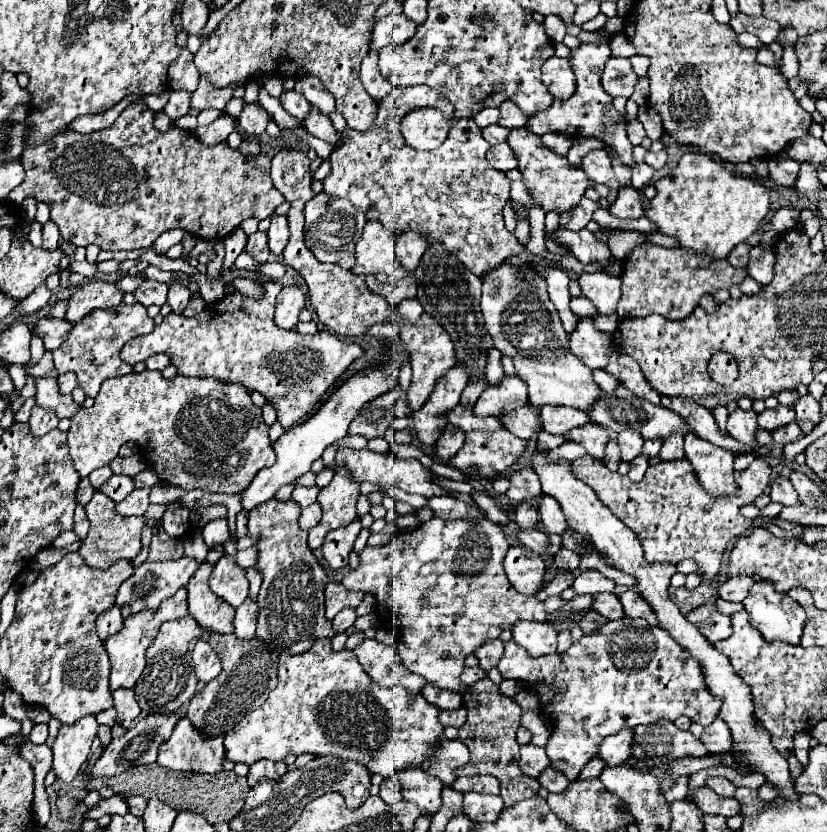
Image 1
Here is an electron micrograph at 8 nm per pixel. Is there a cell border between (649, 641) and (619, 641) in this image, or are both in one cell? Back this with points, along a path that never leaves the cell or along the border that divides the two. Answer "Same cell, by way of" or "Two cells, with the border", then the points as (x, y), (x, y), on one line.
Same cell, by way of (634, 646)

